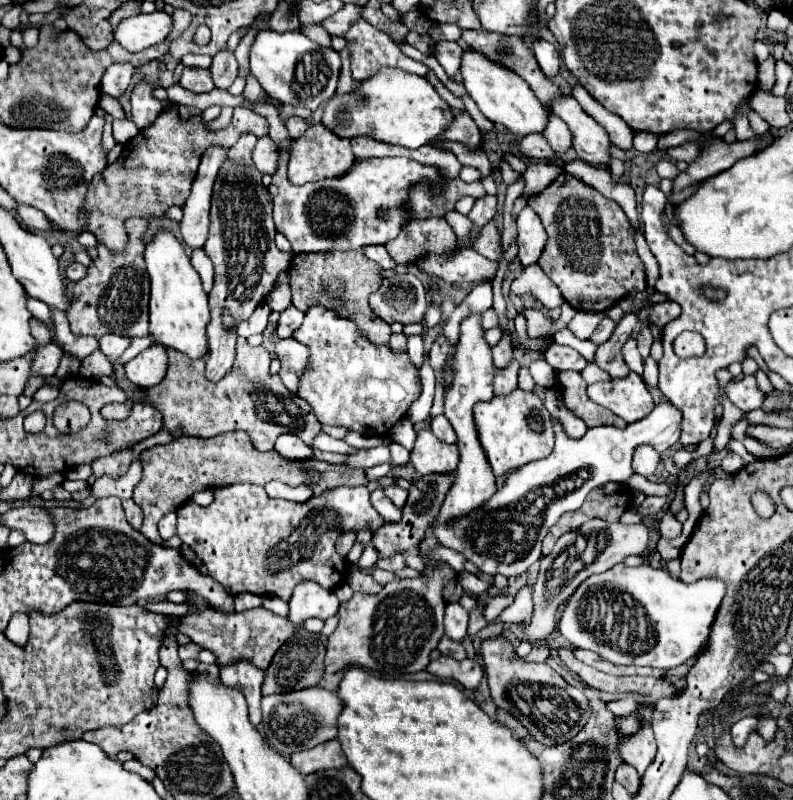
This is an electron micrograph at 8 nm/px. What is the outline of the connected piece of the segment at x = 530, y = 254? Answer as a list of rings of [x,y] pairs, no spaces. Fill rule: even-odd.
[[[528,205],[520,211],[516,223],[518,223],[518,247],[520,247],[518,259],[520,259],[522,267],[534,265],[534,263],[538,263],[538,259],[544,251],[548,235],[544,231],[538,215]]]

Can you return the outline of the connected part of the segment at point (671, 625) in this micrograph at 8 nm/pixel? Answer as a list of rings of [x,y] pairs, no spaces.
[[[616,565],[614,569],[590,577],[576,595],[584,595],[592,587],[614,587],[618,591],[630,593],[646,611],[648,625],[654,629],[656,637],[648,639],[648,651],[632,655],[632,653],[614,653],[612,647],[592,647],[592,651],[598,651],[604,659],[618,663],[618,665],[644,665],[644,667],[660,667],[660,669],[672,669],[682,665],[688,659],[696,659],[706,647],[710,639],[710,627],[716,619],[718,607],[726,595],[726,585],[718,579],[700,579],[694,583],[682,583],[680,579],[670,577],[668,571],[654,569],[650,565],[638,565],[638,567],[626,567]]]

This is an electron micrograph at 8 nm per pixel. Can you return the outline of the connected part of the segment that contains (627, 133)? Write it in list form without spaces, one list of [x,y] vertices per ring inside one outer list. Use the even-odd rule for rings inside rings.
[[[580,83],[572,89],[572,95],[574,95],[574,99],[582,105],[582,109],[606,129],[606,133],[610,135],[612,145],[620,147],[622,151],[630,151],[630,149],[632,149],[634,131],[632,131],[620,117],[612,115],[612,113],[606,111],[602,105],[598,105],[598,101],[592,99],[590,93],[586,93],[584,87],[580,87]]]

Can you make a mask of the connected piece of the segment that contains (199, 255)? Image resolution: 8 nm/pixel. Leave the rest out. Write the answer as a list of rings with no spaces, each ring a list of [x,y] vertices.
[[[194,249],[192,251],[192,265],[196,269],[196,273],[202,279],[202,287],[206,293],[212,291],[212,281],[214,281],[214,267],[210,263],[210,259],[206,257],[204,249]]]

